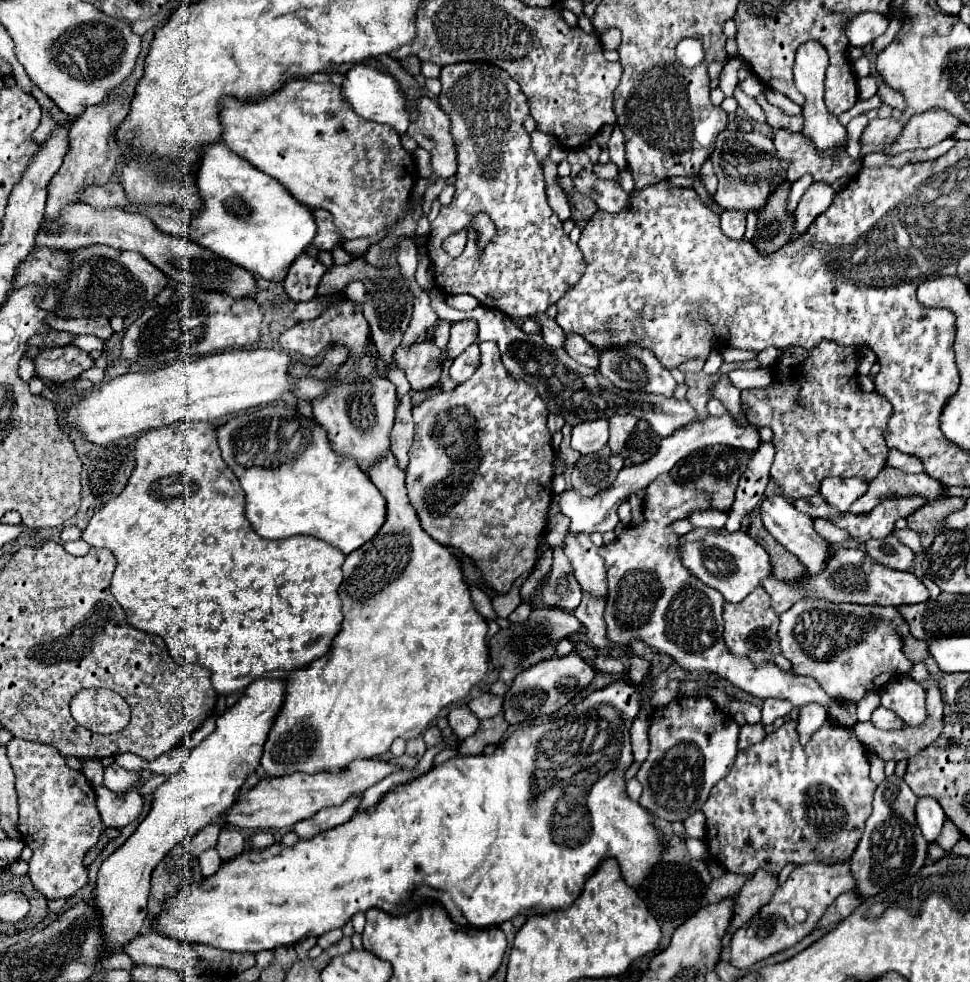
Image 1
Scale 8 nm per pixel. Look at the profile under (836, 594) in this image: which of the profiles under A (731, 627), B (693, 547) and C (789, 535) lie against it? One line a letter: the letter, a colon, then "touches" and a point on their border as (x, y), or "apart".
A: touches (769, 600)
B: touches (762, 578)
C: touches (823, 565)

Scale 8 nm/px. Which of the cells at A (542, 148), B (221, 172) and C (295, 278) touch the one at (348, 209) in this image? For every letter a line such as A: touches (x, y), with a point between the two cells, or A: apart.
A: apart
B: touches (266, 173)
C: apart

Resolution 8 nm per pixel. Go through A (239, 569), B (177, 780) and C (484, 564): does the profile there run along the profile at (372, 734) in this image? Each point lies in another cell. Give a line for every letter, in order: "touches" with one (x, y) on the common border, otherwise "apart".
A: touches (340, 624)
B: touches (273, 723)
C: touches (420, 520)

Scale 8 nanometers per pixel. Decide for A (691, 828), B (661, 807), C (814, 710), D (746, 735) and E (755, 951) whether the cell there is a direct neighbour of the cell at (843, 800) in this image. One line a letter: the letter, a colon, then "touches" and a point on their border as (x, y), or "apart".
A: touches (705, 822)
B: touches (720, 779)
C: touches (810, 736)
D: touches (755, 743)
E: touches (822, 862)

